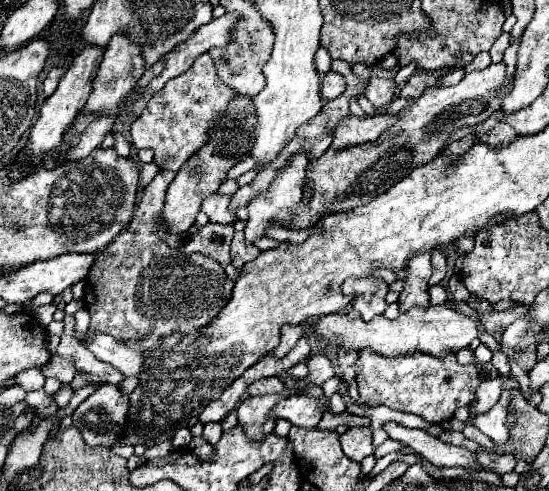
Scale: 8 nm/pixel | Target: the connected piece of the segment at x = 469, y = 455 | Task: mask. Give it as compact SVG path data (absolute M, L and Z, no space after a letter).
M385 422L383 430L387 432L387 436L391 440L397 440L403 446L413 448L433 466L463 466L463 468L471 468L471 470L481 470L473 452L469 452L467 448L461 448L461 446L445 444L437 436L431 436L427 430L405 428L397 422Z

